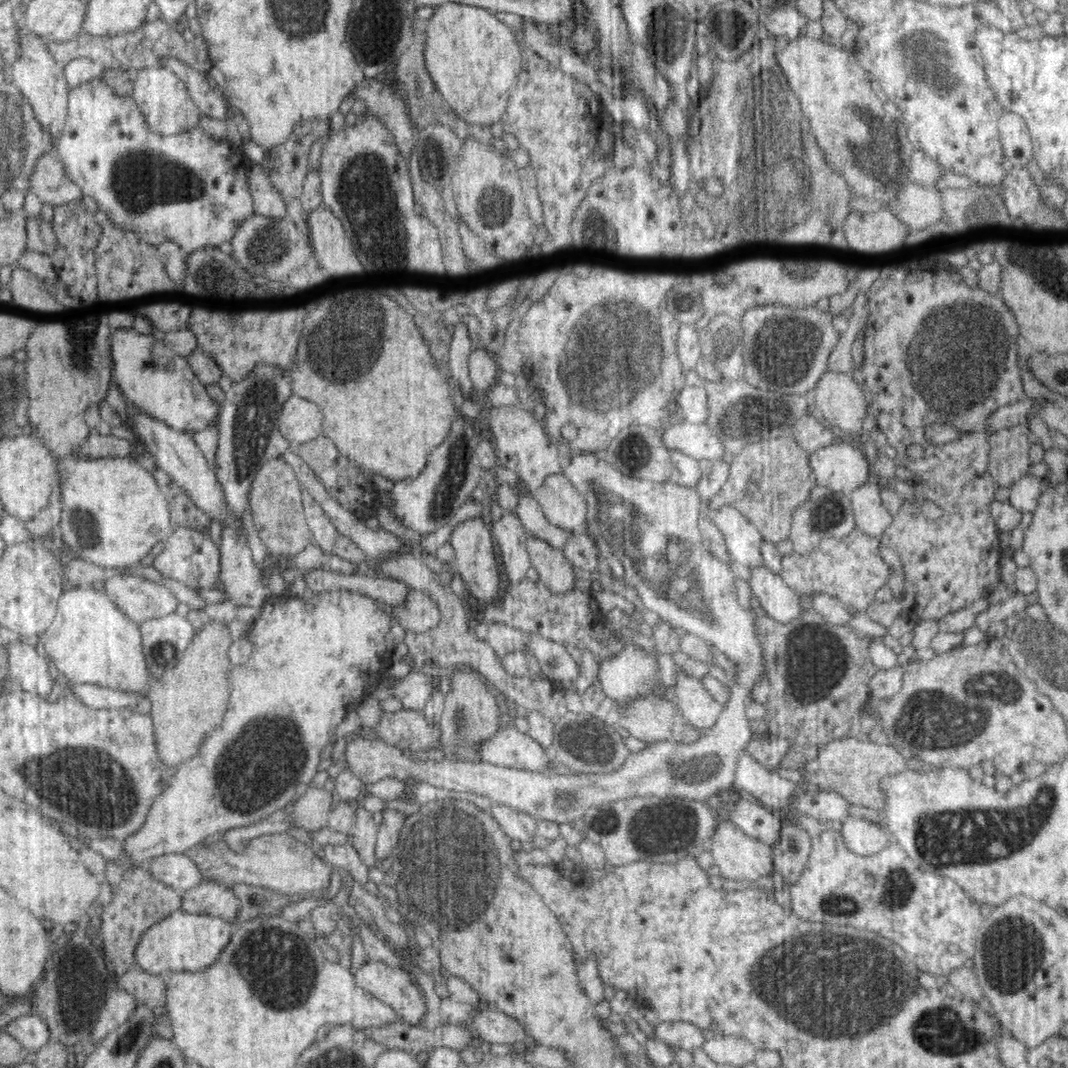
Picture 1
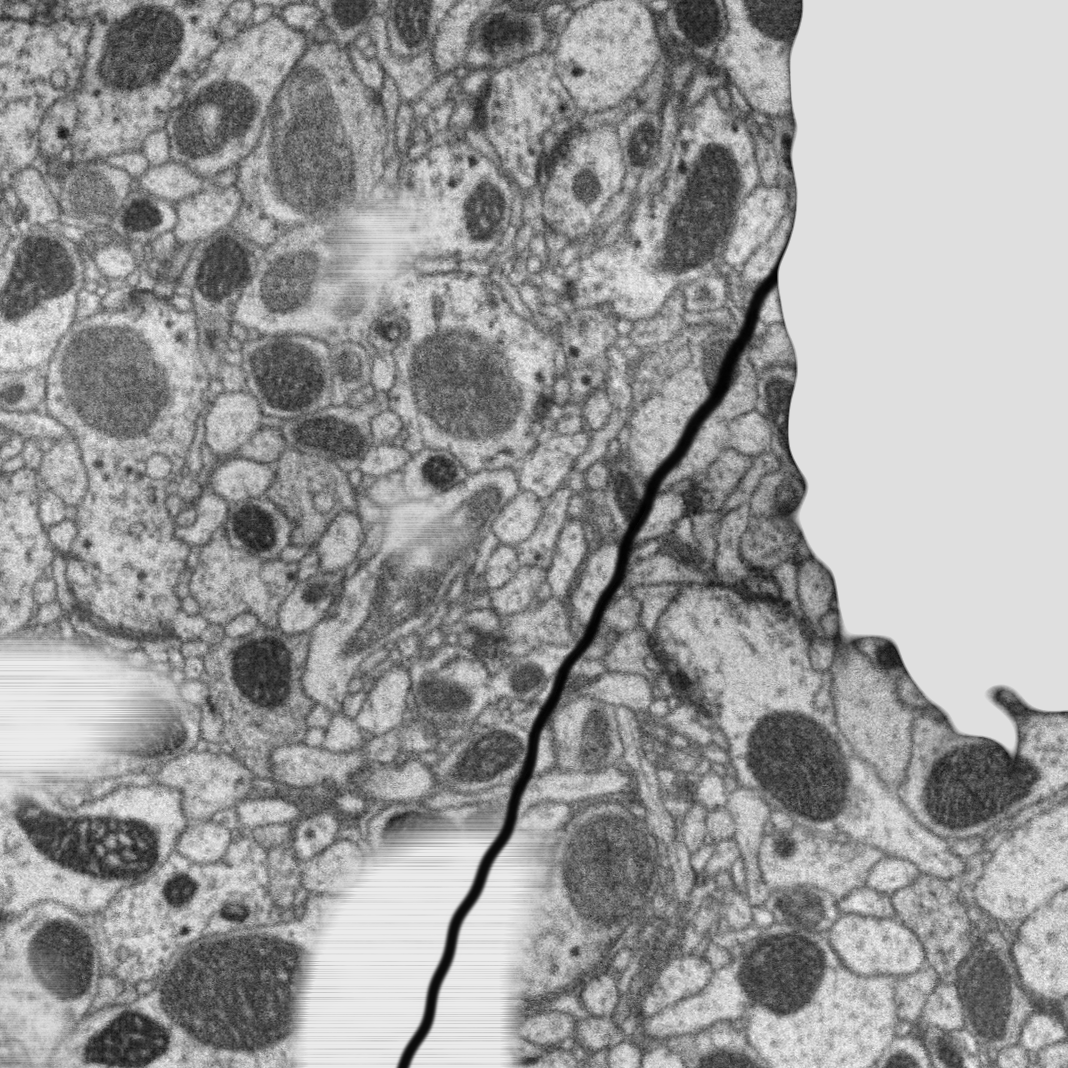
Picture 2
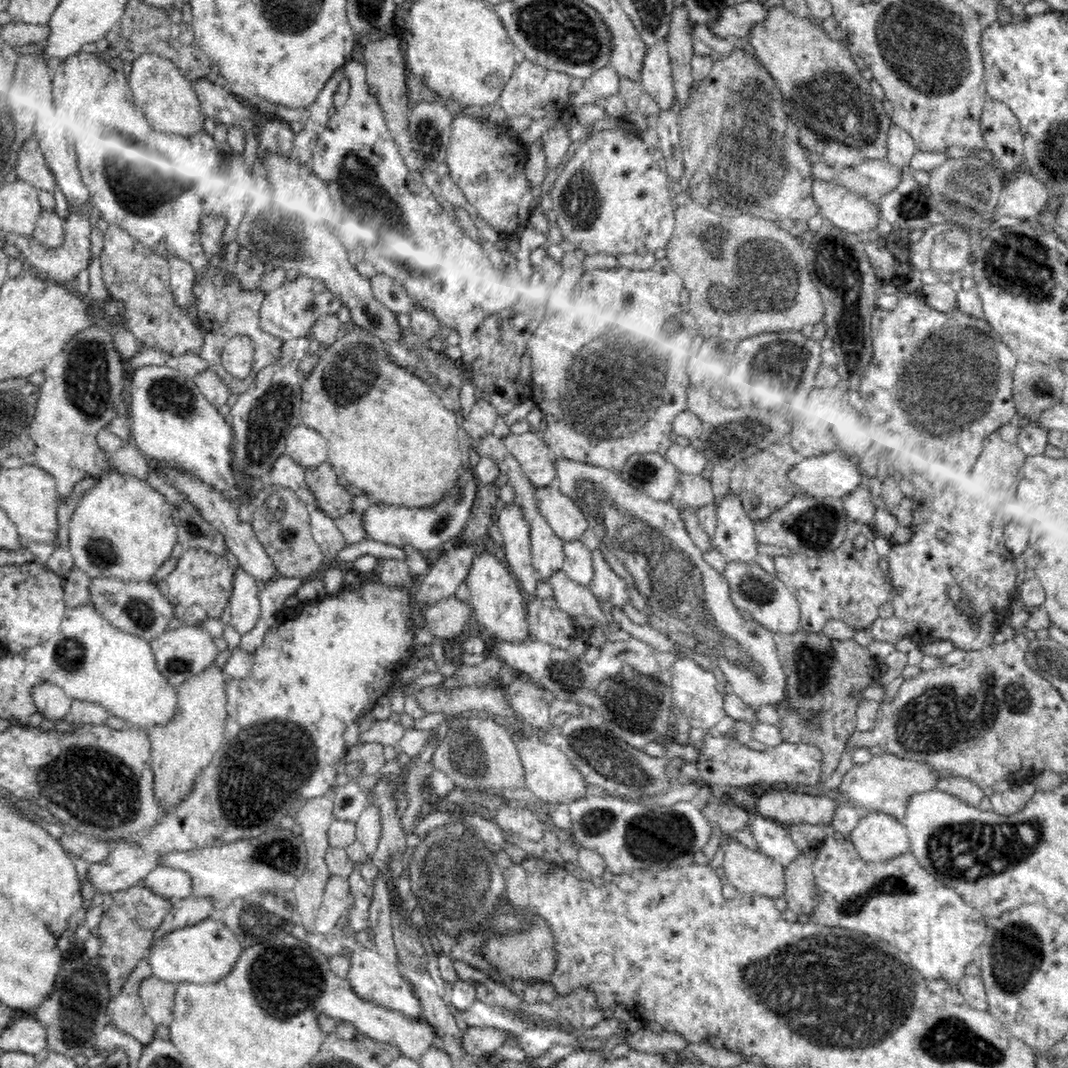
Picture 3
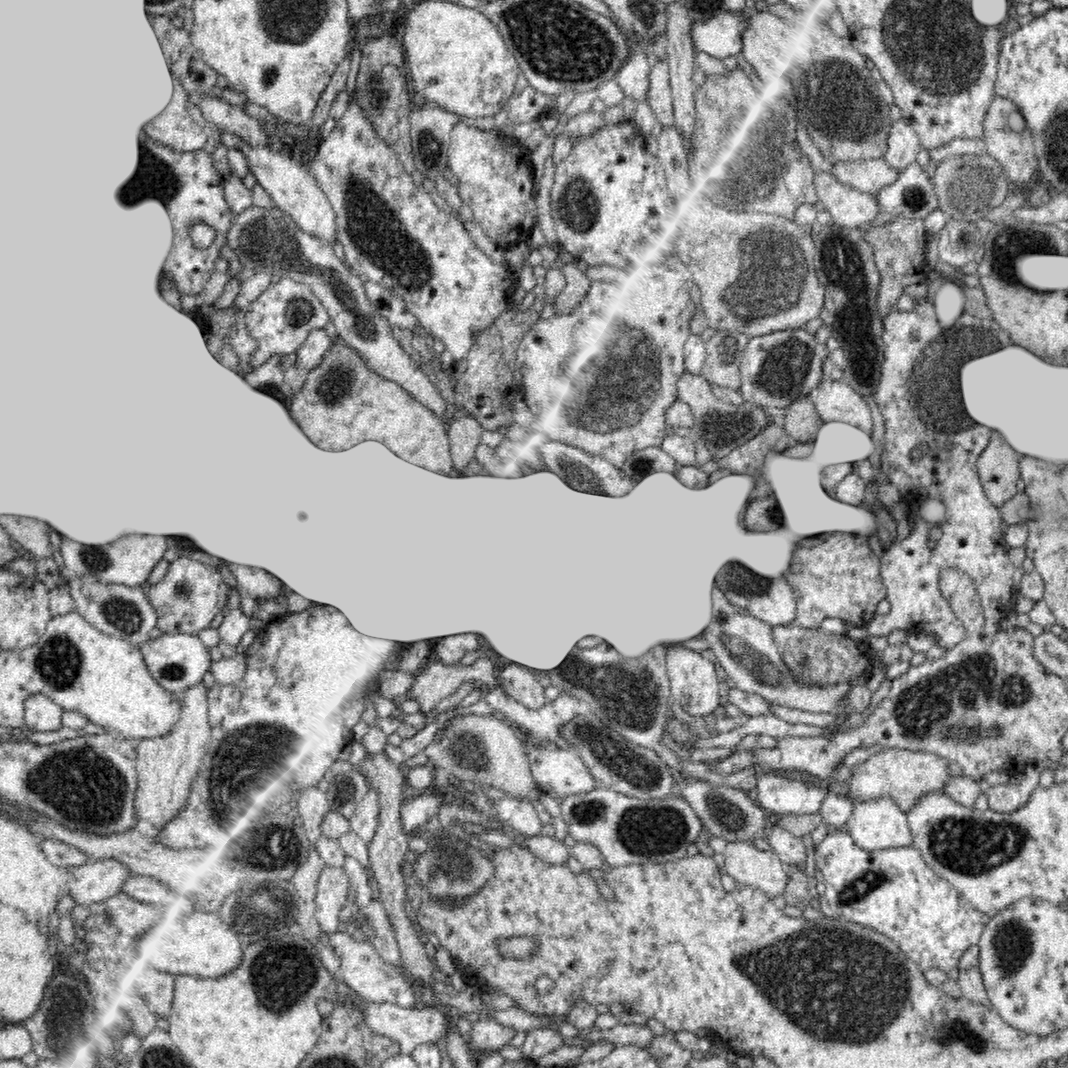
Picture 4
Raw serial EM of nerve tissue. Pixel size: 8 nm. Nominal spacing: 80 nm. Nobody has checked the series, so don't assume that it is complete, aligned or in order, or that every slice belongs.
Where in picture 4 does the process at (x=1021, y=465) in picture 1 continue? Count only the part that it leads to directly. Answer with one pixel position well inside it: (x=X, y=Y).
(x=999, y=470)

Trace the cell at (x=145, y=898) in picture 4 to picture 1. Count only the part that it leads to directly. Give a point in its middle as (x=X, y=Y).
(x=179, y=871)

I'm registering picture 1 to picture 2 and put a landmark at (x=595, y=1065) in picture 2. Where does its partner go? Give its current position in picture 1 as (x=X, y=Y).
(x=464, y=1066)

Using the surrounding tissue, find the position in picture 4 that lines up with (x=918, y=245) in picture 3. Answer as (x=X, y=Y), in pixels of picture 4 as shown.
(x=929, y=242)

